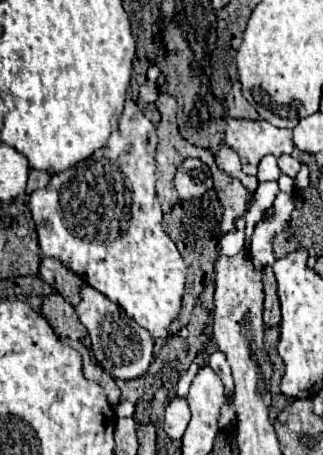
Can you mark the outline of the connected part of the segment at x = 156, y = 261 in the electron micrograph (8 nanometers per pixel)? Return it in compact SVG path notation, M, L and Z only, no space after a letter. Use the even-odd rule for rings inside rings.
M127 98L119 120L119 136L121 138L111 138L103 150L97 150L77 166L61 174L53 174L45 190L35 190L29 196L29 208L43 256L57 258L91 288L119 304L129 316L135 318L137 324L147 328L153 338L169 338L169 326L181 310L187 266L177 246L163 230L163 212L155 196L157 178L153 156L157 146L157 130L131 98Z

